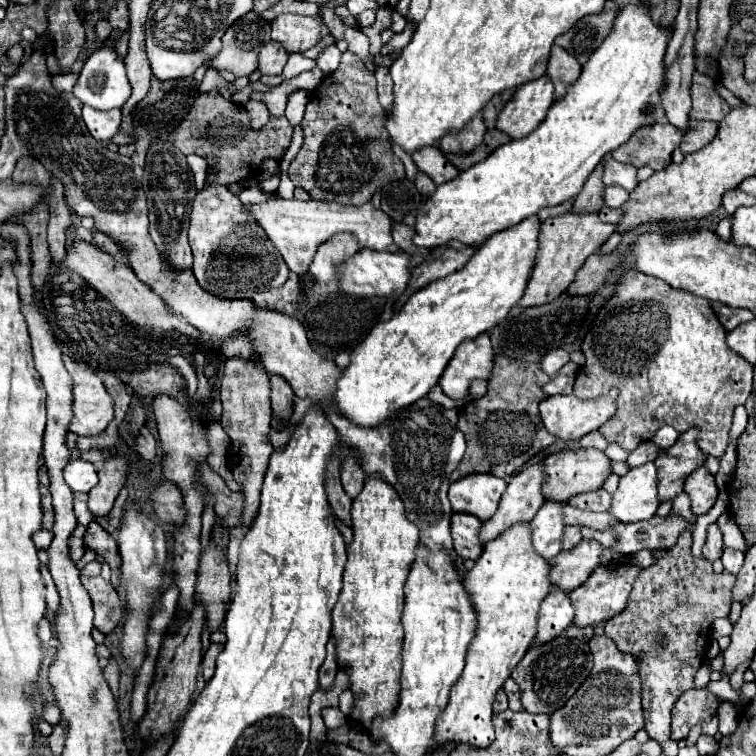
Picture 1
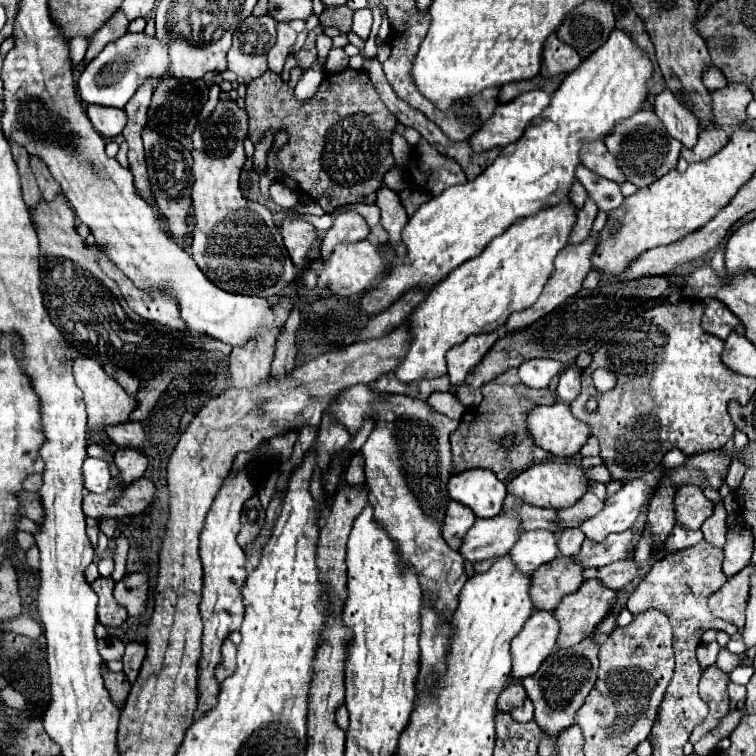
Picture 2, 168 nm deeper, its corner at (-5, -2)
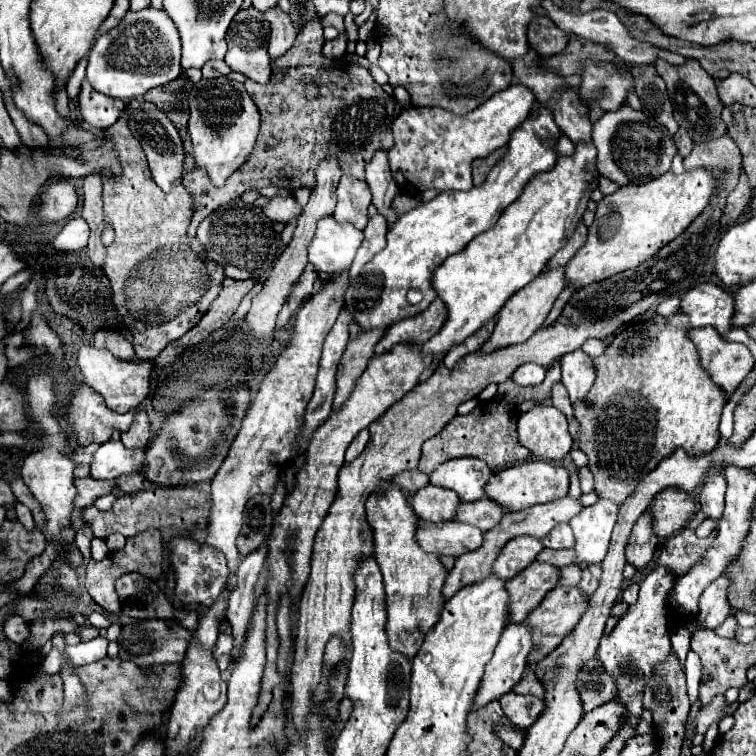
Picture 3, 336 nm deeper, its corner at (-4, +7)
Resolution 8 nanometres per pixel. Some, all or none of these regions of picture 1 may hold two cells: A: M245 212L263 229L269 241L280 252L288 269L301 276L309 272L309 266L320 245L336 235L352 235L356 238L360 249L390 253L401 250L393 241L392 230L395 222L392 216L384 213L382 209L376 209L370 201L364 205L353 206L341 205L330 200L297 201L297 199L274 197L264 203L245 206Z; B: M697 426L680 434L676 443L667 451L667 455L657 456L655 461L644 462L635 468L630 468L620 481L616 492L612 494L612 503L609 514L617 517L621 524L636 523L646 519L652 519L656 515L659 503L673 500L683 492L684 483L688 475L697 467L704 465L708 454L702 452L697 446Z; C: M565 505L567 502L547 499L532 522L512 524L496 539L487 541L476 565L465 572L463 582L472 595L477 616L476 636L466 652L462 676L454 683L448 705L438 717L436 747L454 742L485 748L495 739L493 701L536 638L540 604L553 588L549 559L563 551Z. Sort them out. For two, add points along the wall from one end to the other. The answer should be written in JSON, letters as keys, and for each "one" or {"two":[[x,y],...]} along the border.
{"A":"one","B":{"two":[[655,461],[656,494],[660,502]]},"C":{"two":[[531,522],[531,542],[533,548],[537,554],[541,554],[548,560]]}}

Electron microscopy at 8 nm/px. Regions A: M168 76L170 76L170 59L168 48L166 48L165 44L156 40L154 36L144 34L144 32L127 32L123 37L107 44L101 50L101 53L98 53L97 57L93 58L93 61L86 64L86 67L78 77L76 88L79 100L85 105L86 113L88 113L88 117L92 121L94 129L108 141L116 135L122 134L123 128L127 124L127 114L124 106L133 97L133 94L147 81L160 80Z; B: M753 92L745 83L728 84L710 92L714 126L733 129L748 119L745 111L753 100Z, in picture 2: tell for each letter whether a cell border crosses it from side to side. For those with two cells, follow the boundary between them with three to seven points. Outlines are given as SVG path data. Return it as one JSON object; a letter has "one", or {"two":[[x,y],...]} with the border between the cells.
{"A":{"two":[[85,105],[87,103],[96,103],[123,108]]},"B":"one"}

